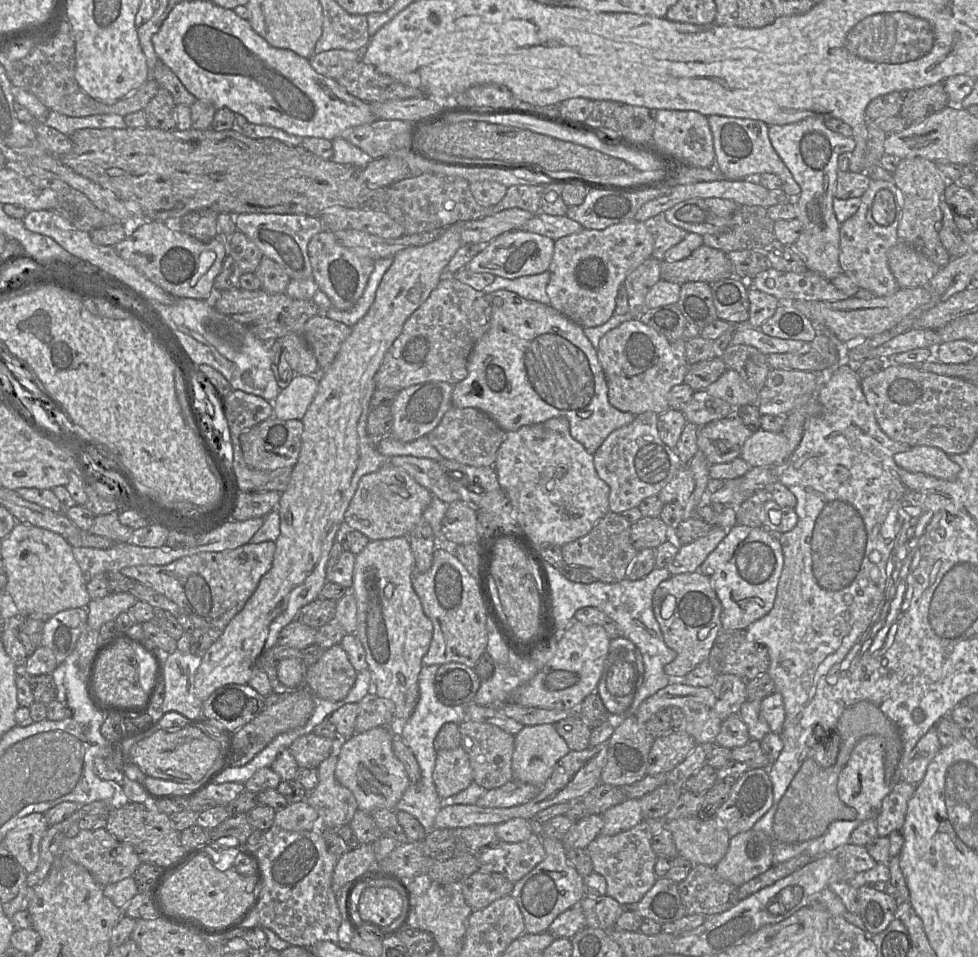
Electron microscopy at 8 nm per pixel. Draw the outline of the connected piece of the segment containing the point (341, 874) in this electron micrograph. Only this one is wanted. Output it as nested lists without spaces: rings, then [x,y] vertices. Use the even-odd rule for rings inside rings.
[[[360,844],[341,855],[336,862],[332,875],[332,888],[336,894],[347,882],[357,879],[370,867],[375,866],[376,856],[372,844]]]

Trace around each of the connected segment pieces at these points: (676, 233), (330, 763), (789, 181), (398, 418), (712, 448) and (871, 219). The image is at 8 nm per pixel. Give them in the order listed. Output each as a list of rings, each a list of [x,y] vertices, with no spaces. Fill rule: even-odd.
[[[664,214],[651,217],[643,223],[654,238],[651,257],[661,262],[664,261],[665,253],[680,243],[688,234],[684,229],[668,222]]]
[[[337,750],[317,767],[318,784],[306,801],[317,811],[322,828],[338,828],[349,824],[358,810],[352,792],[335,778]]]
[[[710,115],[707,119],[713,136],[715,167],[723,175],[724,180],[745,180],[748,176],[772,173],[781,179],[782,191],[787,196],[800,196],[800,186],[771,145],[769,125],[761,120],[720,115]]]
[[[432,381],[400,390],[391,404],[393,426],[390,436],[401,442],[412,442],[427,436],[452,406],[453,385]]]
[[[733,415],[698,427],[697,446],[703,452],[710,465],[727,463],[740,457],[743,445],[752,433],[751,430]]]
[[[871,179],[857,212],[840,226],[841,269],[873,296],[890,296],[901,288],[889,268],[887,253],[899,241],[897,229],[903,205],[903,195],[893,181]]]

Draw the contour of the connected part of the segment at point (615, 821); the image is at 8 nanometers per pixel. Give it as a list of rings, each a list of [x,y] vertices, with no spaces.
[[[625,799],[603,814],[601,835],[611,836],[626,831],[644,820],[639,799]]]

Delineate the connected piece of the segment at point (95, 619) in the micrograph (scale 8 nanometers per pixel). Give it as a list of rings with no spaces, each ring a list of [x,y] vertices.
[[[131,592],[110,593],[103,598],[91,599],[87,606],[87,627],[100,630],[105,623],[127,612],[137,601]]]

